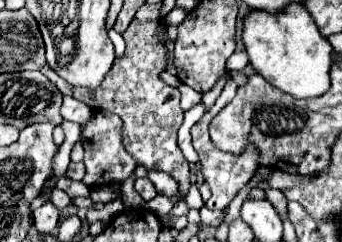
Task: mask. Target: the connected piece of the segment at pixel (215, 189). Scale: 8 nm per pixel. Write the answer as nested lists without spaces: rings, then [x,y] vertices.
[[[203,115],[203,117],[199,119],[199,123],[193,125],[191,135],[193,135],[193,147],[195,147],[195,151],[199,153],[199,161],[201,161],[201,165],[203,165],[205,181],[209,183],[211,193],[213,193],[205,205],[207,205],[209,209],[213,209],[213,211],[215,211],[215,209],[221,211],[221,209],[225,209],[225,207],[231,203],[231,199],[233,199],[233,197],[249,183],[249,179],[255,175],[257,165],[259,165],[259,149],[247,145],[247,151],[243,151],[243,155],[231,155],[231,153],[219,151],[219,149],[211,143],[211,139],[209,139],[209,131],[207,131],[209,119],[211,119],[211,115]]]

